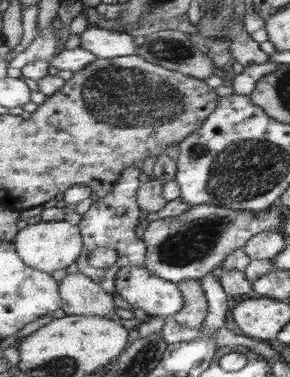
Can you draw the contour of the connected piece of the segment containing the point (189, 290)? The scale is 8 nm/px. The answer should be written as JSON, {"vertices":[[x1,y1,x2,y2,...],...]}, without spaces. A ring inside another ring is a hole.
{"vertices":[[191,278,181,280,177,284,179,289,182,289,186,300,185,308,174,319,182,327,201,330,209,315,209,303,202,281]]}

